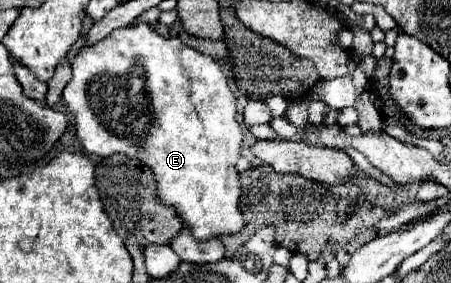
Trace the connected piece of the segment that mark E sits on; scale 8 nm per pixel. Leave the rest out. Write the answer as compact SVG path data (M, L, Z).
M150 25L122 27L122 29L112 31L106 39L98 41L96 45L82 47L78 51L78 55L72 61L72 81L66 85L66 89L62 93L62 101L64 101L64 105L68 107L68 111L76 119L76 137L84 145L84 151L88 155L98 155L98 157L126 155L126 157L134 157L134 159L142 161L154 175L154 181L158 185L156 187L156 195L158 195L160 203L170 207L170 209L174 209L174 213L182 219L182 223L192 231L192 235L198 241L206 241L210 237L238 233L244 227L244 215L240 211L240 195L242 195L240 173L236 171L236 161L240 157L240 145L242 145L244 133L242 133L242 127L236 121L236 97L232 95L230 87L226 85L226 79L224 79L224 73L220 71L220 65L212 57L208 57L208 55L204 55L204 53L200 53L200 51L180 43L174 37L170 37L170 39L160 37L156 31L150 29Z

